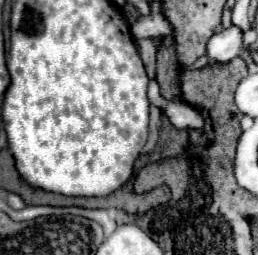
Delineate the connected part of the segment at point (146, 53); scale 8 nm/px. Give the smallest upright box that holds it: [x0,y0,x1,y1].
[138,39,158,77]

